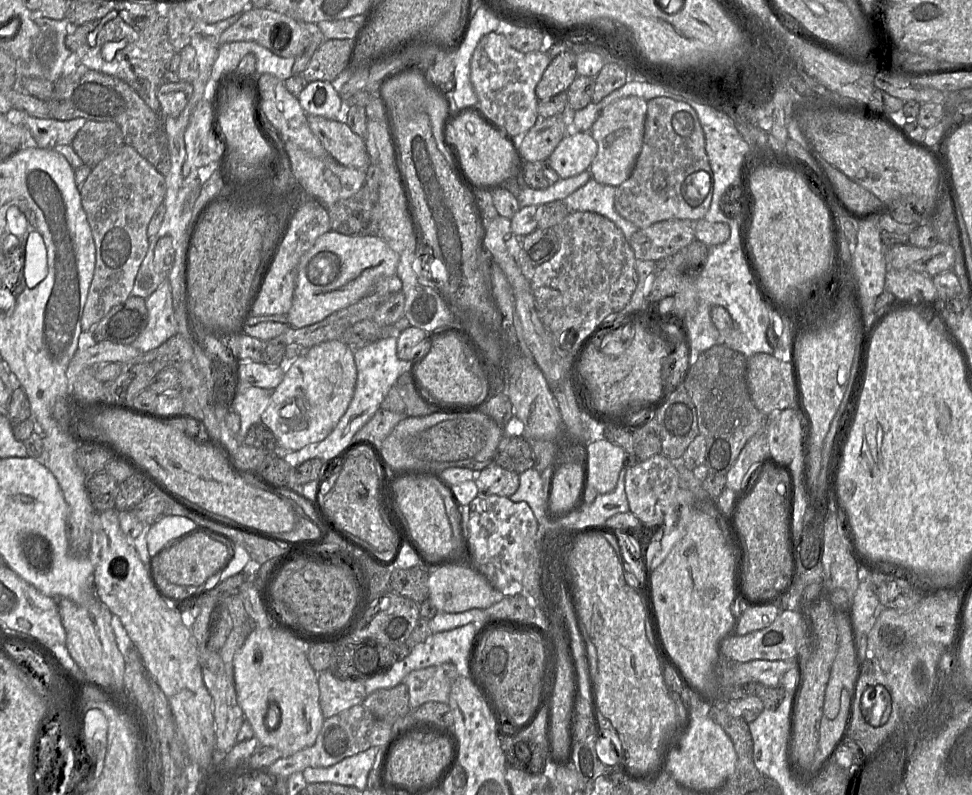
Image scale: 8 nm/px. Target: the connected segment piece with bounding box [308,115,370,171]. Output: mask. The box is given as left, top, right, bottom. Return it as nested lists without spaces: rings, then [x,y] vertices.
[[[308,115],[309,126],[329,155],[338,163],[366,171],[370,164],[365,139],[343,122]]]

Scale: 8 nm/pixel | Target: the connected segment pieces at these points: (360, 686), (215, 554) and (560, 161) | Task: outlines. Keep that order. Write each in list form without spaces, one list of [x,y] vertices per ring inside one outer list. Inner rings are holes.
[[[329,670],[317,673],[319,704],[324,719],[362,704],[368,695],[364,680],[361,678],[340,679]]]
[[[197,530],[171,543],[151,558],[153,572],[159,572],[175,585],[198,586],[218,573],[229,559],[229,548],[222,541],[212,539]]]
[[[570,130],[545,163],[561,179],[571,178],[589,169],[597,149],[597,143],[589,132]]]

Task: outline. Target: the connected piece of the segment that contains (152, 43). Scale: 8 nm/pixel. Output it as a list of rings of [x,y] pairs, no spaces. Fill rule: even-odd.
[[[122,1],[101,19],[72,27],[65,38],[67,48],[75,53],[78,64],[117,77],[132,87],[145,103],[160,113],[159,86],[175,54],[168,37],[167,19],[160,16],[149,1]]]

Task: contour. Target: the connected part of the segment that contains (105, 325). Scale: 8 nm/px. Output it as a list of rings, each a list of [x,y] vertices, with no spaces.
[[[131,295],[123,303],[114,306],[97,323],[90,332],[91,339],[131,344],[146,327],[147,319],[145,299]]]

